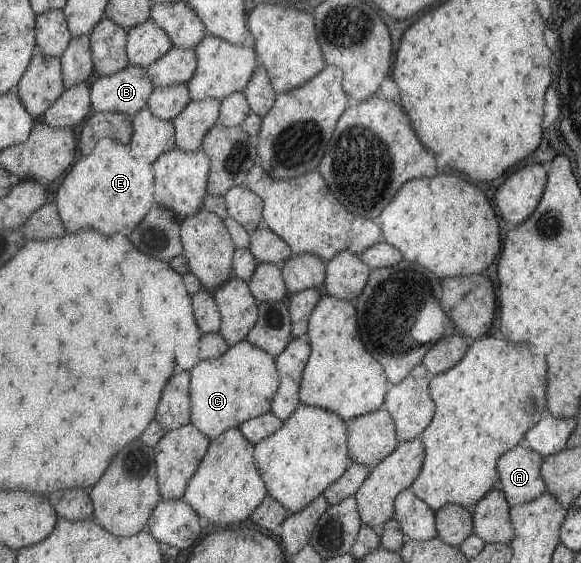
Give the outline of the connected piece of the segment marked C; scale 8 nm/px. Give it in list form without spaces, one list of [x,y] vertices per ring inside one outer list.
[[[245,340],[228,347],[218,358],[198,362],[188,371],[190,424],[209,440],[226,429],[237,428],[248,419],[267,413],[280,382],[273,356]]]

